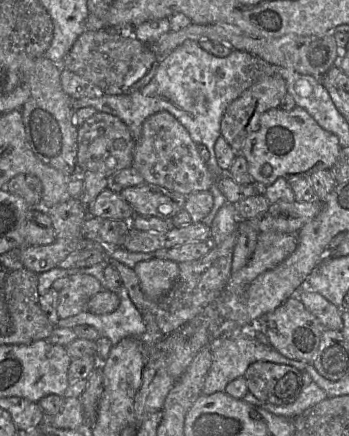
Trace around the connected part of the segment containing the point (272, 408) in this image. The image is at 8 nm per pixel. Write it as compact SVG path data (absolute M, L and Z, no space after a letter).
M307 371L302 372L303 387L296 398L296 400L288 405L278 406L268 402L257 399L253 394L248 392L242 400L265 409L275 415L283 416L286 418L294 419L302 414L307 409L316 405L317 403L328 398L324 390L322 390L312 379Z

